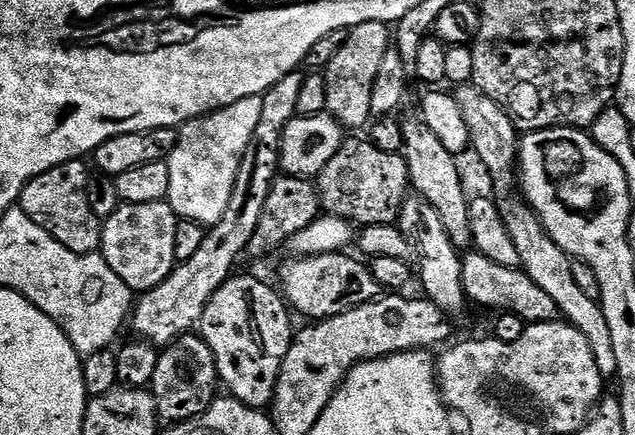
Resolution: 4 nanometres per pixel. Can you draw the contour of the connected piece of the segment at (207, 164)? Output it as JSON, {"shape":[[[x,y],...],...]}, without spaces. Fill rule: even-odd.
{"shape":[[[249,96],[245,100],[237,100],[237,104],[229,104],[212,114],[204,114],[178,127],[179,139],[173,152],[165,159],[169,168],[169,196],[167,203],[180,219],[198,222],[204,228],[210,228],[221,220],[225,207],[229,204],[229,196],[233,196],[233,184],[237,180],[237,168],[241,168],[241,160],[249,148],[249,140],[253,140],[253,132],[261,121],[260,96]]]}

